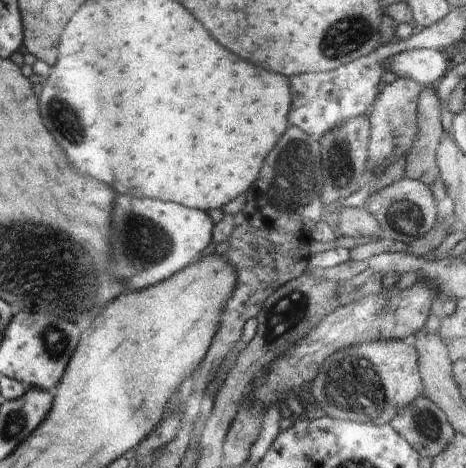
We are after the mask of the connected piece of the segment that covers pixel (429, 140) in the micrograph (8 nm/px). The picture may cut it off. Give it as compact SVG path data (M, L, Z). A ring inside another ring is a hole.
M424 87L417 99L417 129L414 146L404 155L405 175L423 181L429 186L441 175L437 164L436 150L443 138L440 112L440 97L432 87Z

